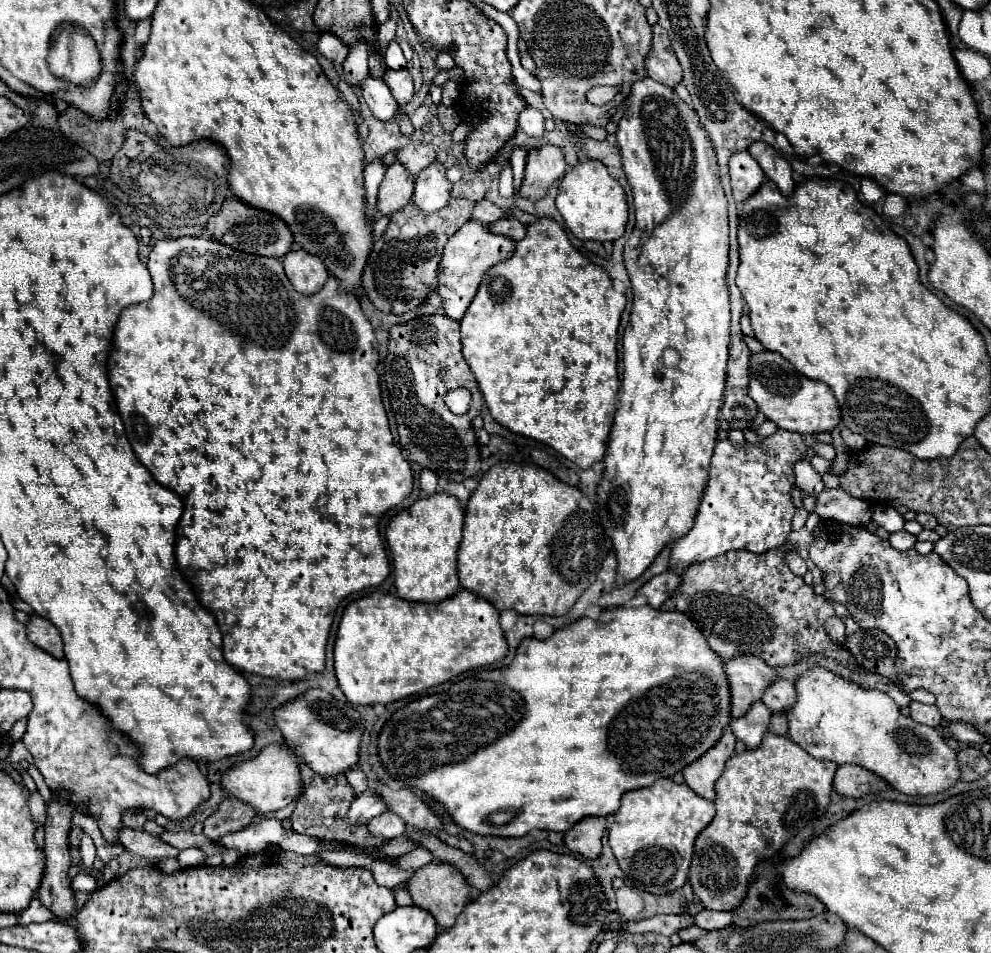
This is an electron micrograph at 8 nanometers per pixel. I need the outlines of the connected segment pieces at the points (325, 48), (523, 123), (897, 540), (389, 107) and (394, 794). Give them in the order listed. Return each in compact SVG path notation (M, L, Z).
M319 33L319 39L317 39L317 51L335 61L335 63L343 63L345 55L349 53L349 47L343 47L343 43L335 37L335 35L329 35L329 33Z
M527 107L519 115L519 129L525 131L533 139L541 139L543 133L545 133L545 129L543 129L543 115L537 109Z
M897 531L897 533L893 533L891 537L889 537L889 543L897 549L897 551L909 551L913 545L915 545L915 537L911 535L911 533L907 533L907 531Z
M367 77L361 85L361 93L363 93L371 113L375 115L375 119L391 121L397 117L399 105L397 105L395 97L391 95L391 89L381 79Z
M377 785L373 791L383 799L387 811L399 815L409 829L441 829L439 817L411 789L389 789L385 785Z

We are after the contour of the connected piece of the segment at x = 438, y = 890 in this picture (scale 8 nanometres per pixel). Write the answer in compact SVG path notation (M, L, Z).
M431 861L423 867L419 867L413 877L407 881L407 891L413 899L413 905L429 911L437 925L447 929L455 923L457 915L463 911L465 903L467 903L467 897L469 897L469 885L467 881L463 879L463 875L449 863L439 863L439 861Z

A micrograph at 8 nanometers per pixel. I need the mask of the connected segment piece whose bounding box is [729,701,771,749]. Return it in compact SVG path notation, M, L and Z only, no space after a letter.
M755 701L751 709L743 717L733 719L729 727L737 739L741 739L749 749L755 749L761 743L763 733L767 731L769 717L771 717L771 711L765 707L765 703Z

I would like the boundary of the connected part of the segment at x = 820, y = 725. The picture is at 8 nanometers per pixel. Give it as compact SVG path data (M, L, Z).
M813 665L805 673L801 673L795 681L795 691L797 691L795 705L785 711L789 721L789 739L807 753L811 753L815 759L833 761L837 765L849 765L849 763L861 765L873 771L875 775L883 777L895 789L907 795L939 793L959 781L957 755L939 735L939 731L927 725L919 725L911 717L901 715L899 707L887 693L877 689L865 689L825 669L823 665Z

